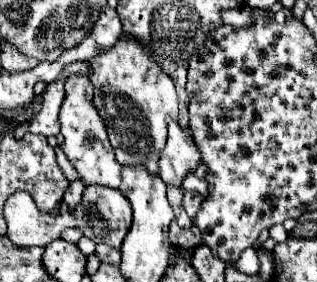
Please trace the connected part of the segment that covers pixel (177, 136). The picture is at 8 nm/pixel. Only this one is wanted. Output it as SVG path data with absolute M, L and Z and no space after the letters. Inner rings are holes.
M167 120L169 124L169 138L165 152L161 154L161 180L167 186L181 186L187 172L197 168L199 164L199 150L193 142L191 130L183 130L175 120Z

